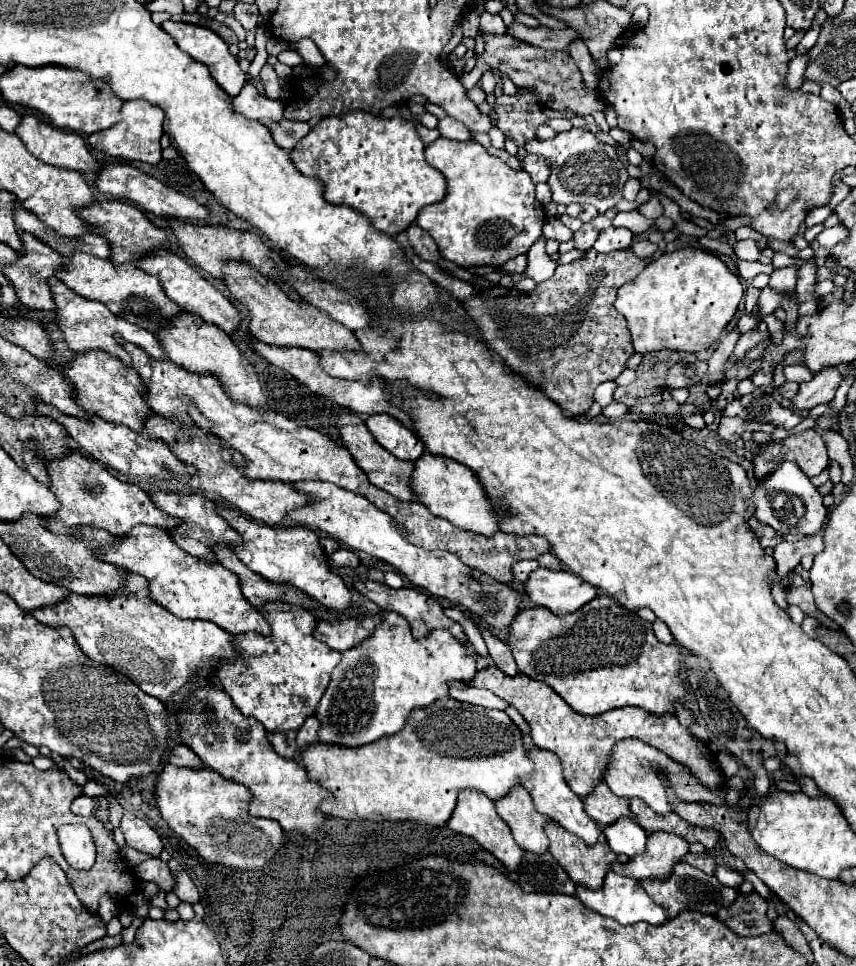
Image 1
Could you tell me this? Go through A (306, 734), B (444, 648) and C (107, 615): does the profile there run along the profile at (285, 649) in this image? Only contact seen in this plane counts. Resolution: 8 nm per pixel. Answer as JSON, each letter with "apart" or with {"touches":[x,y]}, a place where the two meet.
{"A":{"touches":[304,720]},"B":{"touches":[328,684]},"C":{"touches":[228,661]}}

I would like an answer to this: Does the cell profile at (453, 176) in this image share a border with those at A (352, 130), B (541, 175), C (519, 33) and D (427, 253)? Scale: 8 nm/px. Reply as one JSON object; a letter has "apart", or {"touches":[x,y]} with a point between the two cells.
{"A":{"touches":[441,174]},"B":{"touches":[529,176]},"C":"apart","D":{"touches":[430,235]}}

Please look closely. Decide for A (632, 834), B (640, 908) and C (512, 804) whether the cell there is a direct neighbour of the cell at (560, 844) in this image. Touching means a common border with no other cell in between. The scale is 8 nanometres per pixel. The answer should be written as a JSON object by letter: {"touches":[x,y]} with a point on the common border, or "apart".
{"A":{"touches":[608,844]},"B":{"touches":[594,888]},"C":{"touches":[546,835]}}

